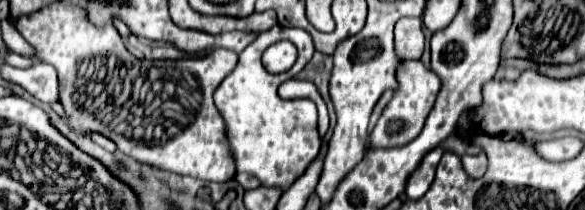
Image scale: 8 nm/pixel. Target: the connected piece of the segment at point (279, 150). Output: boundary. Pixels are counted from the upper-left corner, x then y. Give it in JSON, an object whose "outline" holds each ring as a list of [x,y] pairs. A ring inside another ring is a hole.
{"outline":[[[275,25],[263,31],[257,41],[253,41],[245,51],[241,51],[235,69],[223,79],[223,83],[215,91],[215,105],[225,121],[225,135],[229,141],[229,149],[233,151],[231,157],[235,161],[235,171],[245,171],[257,177],[263,187],[277,187],[281,191],[287,191],[297,181],[297,177],[305,173],[309,163],[319,153],[321,137],[317,133],[317,109],[313,101],[285,101],[277,95],[277,85],[281,85],[283,79],[291,79],[293,75],[297,75],[305,67],[313,51],[315,47],[309,39],[309,33],[293,27]],[[281,39],[291,41],[297,47],[299,57],[289,71],[273,75],[267,73],[267,69],[263,67],[261,55],[265,47]]]}

